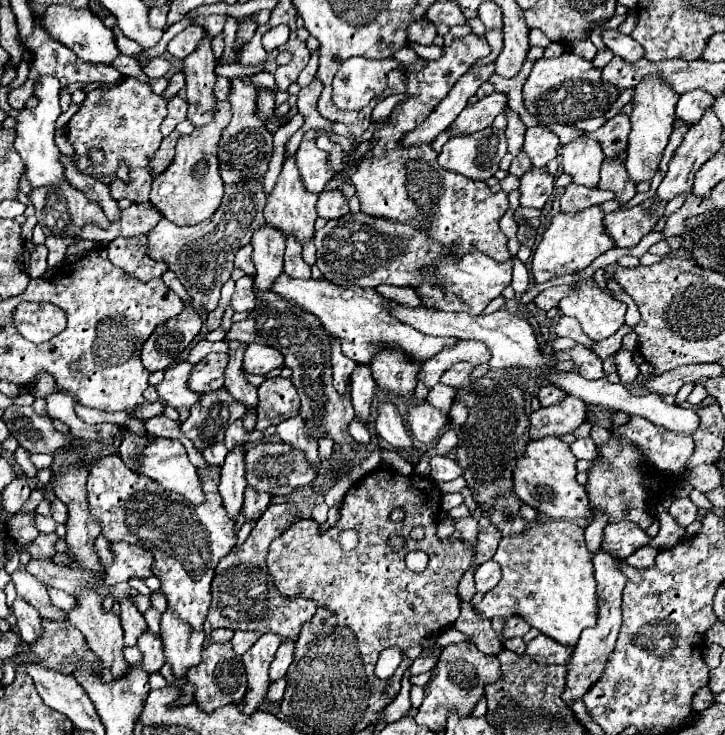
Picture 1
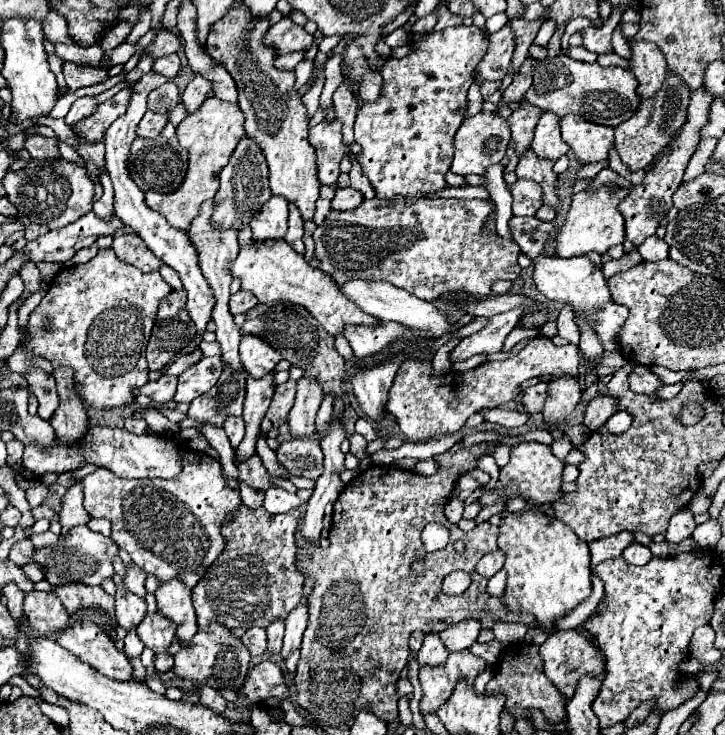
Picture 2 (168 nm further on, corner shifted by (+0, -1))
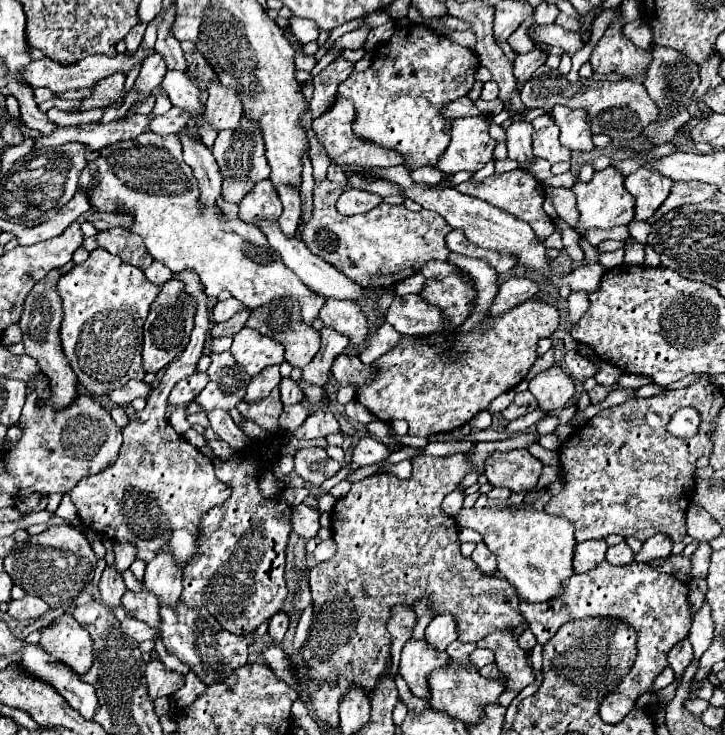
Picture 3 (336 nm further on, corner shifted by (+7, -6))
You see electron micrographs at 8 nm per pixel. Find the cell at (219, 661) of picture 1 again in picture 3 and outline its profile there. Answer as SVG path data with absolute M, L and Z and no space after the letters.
M183 600L177 602L175 608L159 602L159 630L163 636L165 648L175 654L181 662L185 662L197 676L201 678L203 684L213 684L219 682L221 678L227 678L237 666L243 666L247 662L247 638L231 634L225 630L215 616L207 612L207 608L197 606L191 608Z

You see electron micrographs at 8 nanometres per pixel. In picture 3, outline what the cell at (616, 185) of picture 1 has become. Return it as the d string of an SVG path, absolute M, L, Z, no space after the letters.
M653 46L651 56L653 56L653 60L647 68L643 84L647 88L647 94L653 96L653 100L659 106L659 118L657 118L657 122L653 122L651 126L645 128L643 136L651 136L653 142L665 144L665 142L671 142L675 138L677 128L683 126L691 118L687 112L687 104L691 102L693 92L699 86L699 66L685 54L681 54L673 48L665 48L665 46Z

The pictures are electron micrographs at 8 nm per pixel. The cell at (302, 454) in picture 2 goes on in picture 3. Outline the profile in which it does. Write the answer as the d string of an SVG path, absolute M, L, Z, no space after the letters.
M321 446L315 448L303 448L295 456L295 472L311 482L311 484L323 484L327 478L335 476L339 472L341 464L327 456L327 452Z

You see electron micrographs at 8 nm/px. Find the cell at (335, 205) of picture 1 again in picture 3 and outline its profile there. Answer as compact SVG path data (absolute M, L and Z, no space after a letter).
M349 188L345 190L339 200L337 200L337 210L343 216L353 216L353 214L363 214L367 210L373 210L375 206L379 206L383 202L381 196L371 194L367 190L357 190L357 188Z

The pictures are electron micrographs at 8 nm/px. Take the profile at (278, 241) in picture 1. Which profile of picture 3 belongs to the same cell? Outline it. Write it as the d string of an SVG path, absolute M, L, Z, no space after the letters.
M261 180L253 186L253 190L239 202L239 216L253 224L261 218L277 220L281 216L281 200L271 180Z

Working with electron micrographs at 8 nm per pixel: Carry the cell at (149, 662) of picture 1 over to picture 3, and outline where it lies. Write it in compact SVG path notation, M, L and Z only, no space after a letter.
M145 586L141 588L141 592L131 592L127 590L121 598L121 604L125 606L125 610L133 612L133 618L157 628L157 596L153 592L149 592Z

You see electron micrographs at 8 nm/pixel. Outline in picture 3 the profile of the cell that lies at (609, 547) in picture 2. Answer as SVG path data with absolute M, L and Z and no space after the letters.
M587 540L577 544L575 556L573 556L573 570L577 574L591 570L593 566L605 560L605 550L607 550L607 544L603 540Z

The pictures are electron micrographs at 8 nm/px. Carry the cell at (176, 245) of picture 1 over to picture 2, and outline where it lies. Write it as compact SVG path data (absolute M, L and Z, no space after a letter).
M242 137L230 157L230 163L220 173L220 189L216 193L216 207L210 221L218 223L224 229L240 231L244 225L250 223L250 219L262 209L262 205L268 199L270 189L268 189L268 167L264 165L264 155L250 137Z

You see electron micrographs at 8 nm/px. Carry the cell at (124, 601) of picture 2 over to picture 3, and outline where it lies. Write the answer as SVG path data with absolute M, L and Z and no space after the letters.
M107 566L101 574L99 580L99 590L101 590L101 598L107 606L115 608L121 604L121 596L125 594L125 582L121 578L121 574L115 570L115 566Z

